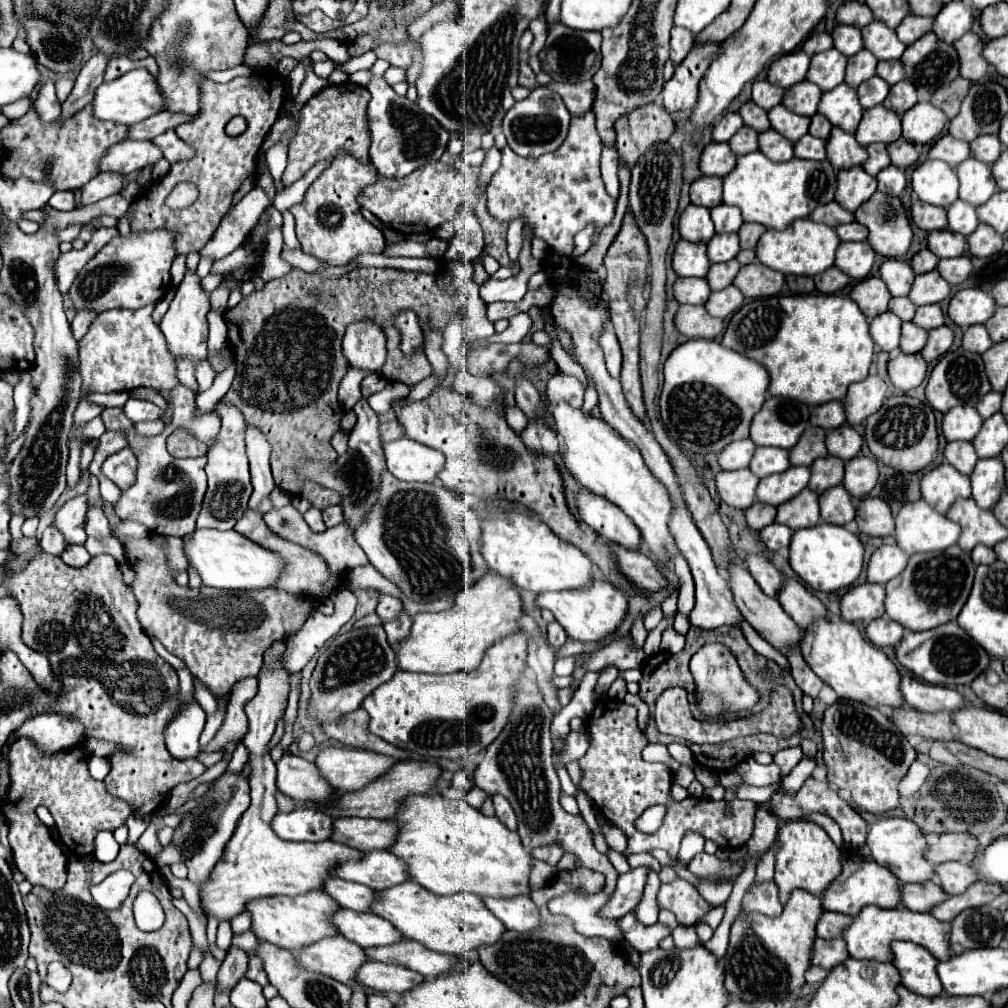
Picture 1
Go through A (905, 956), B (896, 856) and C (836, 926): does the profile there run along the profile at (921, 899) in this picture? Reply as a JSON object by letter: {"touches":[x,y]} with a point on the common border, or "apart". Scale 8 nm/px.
{"A":"apart","B":{"touches":[917,882]},"C":"apart"}

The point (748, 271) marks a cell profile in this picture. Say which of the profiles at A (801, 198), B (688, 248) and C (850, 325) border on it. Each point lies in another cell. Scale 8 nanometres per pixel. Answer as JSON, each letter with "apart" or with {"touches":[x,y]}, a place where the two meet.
{"A":"apart","B":"apart","C":{"touches":[762,297]}}

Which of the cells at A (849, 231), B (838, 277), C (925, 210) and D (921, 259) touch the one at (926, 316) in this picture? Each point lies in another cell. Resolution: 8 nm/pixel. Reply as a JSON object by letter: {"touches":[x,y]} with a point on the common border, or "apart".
{"A":"apart","B":"apart","C":"apart","D":"apart"}

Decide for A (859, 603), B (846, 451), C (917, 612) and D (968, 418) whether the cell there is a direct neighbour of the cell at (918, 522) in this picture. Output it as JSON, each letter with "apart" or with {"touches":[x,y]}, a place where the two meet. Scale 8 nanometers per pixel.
{"A":"apart","B":"apart","C":{"touches":[933,550]},"D":"apart"}

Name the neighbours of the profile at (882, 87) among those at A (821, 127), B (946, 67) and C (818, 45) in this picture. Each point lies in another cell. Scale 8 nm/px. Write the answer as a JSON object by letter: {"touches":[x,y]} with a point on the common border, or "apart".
{"A":"apart","B":"apart","C":"apart"}

